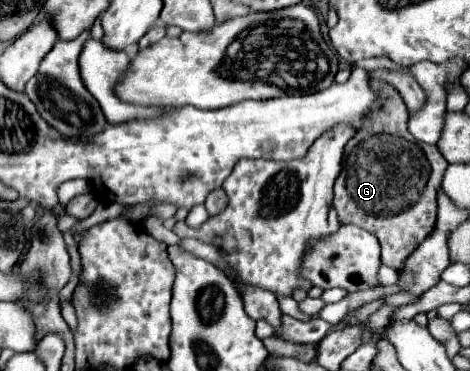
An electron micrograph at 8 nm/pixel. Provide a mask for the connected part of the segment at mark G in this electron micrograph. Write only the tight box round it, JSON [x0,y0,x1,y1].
[334,78,448,270]

